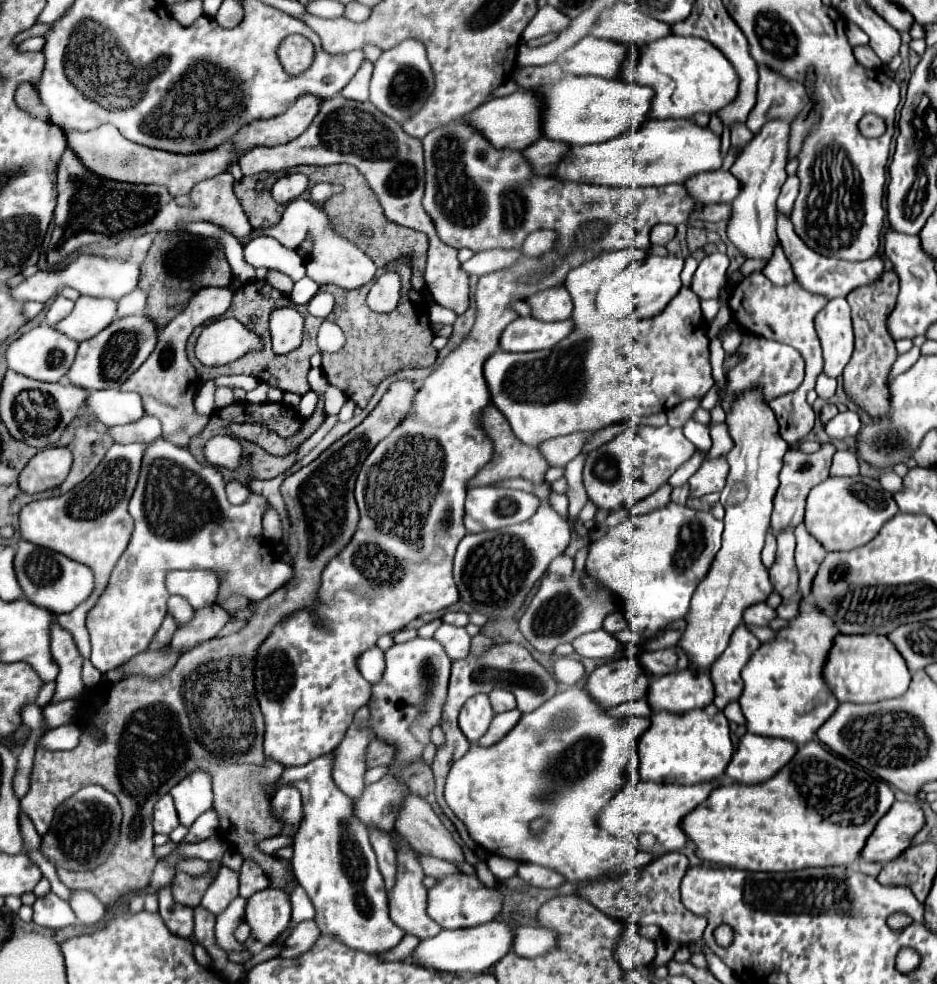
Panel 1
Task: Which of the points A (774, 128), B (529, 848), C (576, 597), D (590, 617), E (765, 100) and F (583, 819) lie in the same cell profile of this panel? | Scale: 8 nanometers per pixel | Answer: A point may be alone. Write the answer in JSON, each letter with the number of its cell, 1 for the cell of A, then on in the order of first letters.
{"A":1,"B":2,"C":3,"D":3,"E":4,"F":2}

